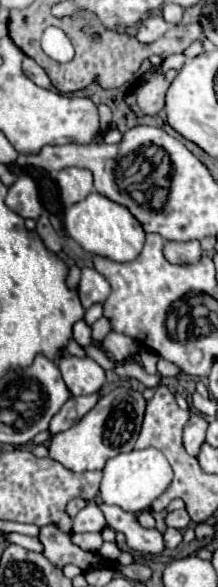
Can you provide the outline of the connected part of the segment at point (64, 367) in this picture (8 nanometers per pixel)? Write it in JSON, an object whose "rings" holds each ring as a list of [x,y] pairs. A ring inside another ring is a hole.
{"rings":[[[63,355],[59,359],[59,369],[63,381],[71,395],[91,395],[105,385],[105,371],[99,363],[89,357],[71,357]]]}

